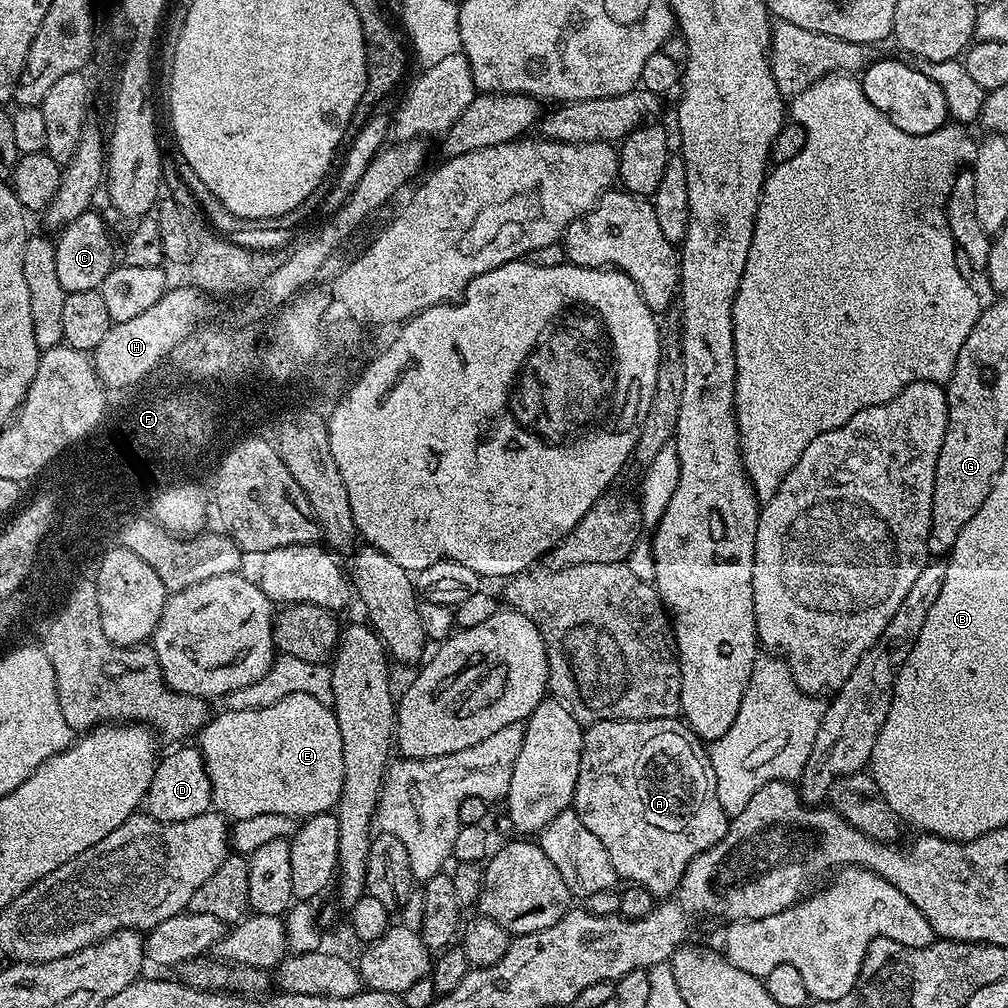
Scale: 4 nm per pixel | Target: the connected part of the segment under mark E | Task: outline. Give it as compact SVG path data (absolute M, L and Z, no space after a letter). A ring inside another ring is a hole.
M290 694L274 706L262 706L261 708L251 708L250 710L234 710L229 712L221 710L220 713L213 715L209 719L208 725L200 729L198 733L198 747L200 753L204 755L204 765L210 778L212 787L212 808L231 818L233 821L242 818L254 818L258 814L270 814L271 816L290 816L293 818L307 818L316 816L319 812L332 812L336 803L340 801L342 794L342 782L344 781L344 763L342 762L342 734L338 734L338 722L336 713L332 711L329 705L318 702L310 694Z

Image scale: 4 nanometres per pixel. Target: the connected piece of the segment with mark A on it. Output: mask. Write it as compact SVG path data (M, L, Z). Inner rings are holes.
M679 719L603 720L587 725L572 802L582 825L610 854L617 877L628 884L641 884L654 898L672 895L686 866L724 837L730 819L718 802L711 755Z

